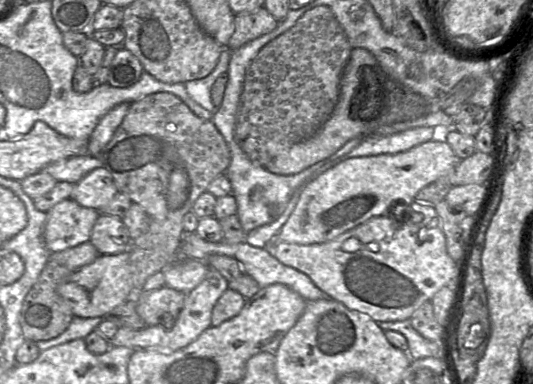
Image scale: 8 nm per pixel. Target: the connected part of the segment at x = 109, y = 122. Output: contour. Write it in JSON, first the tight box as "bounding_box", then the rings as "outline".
{"bounding_box":[88,103,131,157],"outline":[[[121,103],[106,113],[88,139],[88,154],[98,157],[126,116],[131,103]]]}

